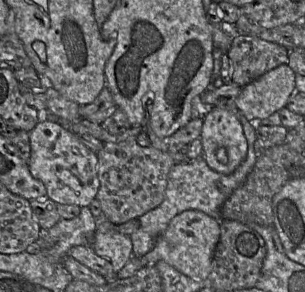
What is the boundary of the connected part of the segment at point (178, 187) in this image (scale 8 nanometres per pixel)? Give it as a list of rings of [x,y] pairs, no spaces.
[[[278,112],[259,121],[250,122],[242,114],[238,113],[237,116],[242,124],[243,132],[248,142],[248,152],[245,160],[232,174],[228,175],[212,170],[204,160],[203,155],[200,158],[191,159],[192,161],[188,163],[173,164],[168,174],[167,188],[163,202],[158,207],[139,217],[139,229],[130,235],[134,257],[142,258],[149,253],[155,247],[159,237],[166,231],[172,219],[184,211],[197,210],[203,212],[214,219],[219,220],[221,228],[221,221],[224,220],[221,215],[223,203],[233,191],[244,183],[257,160],[258,156],[255,150],[255,142],[257,140],[255,131],[256,125],[281,125],[281,119]]]

